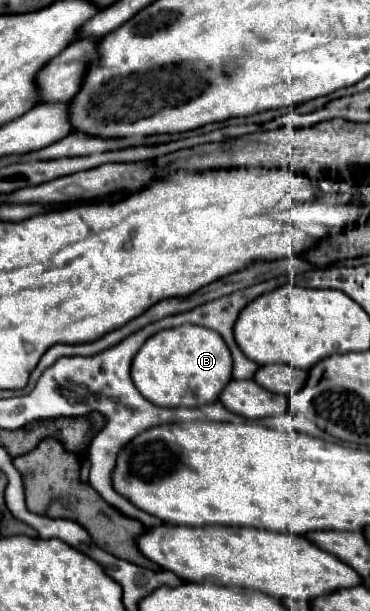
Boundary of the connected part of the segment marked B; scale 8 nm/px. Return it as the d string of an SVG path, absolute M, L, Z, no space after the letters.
M189 323L177 325L173 329L163 329L145 341L145 345L139 349L139 353L133 359L131 379L133 379L135 387L141 391L141 395L155 405L161 405L161 407L209 405L209 403L217 401L221 387L225 387L225 383L229 383L229 379L231 379L231 353L227 349L225 341L221 339L221 335L217 335L217 331L199 327L199 325L189 325Z

